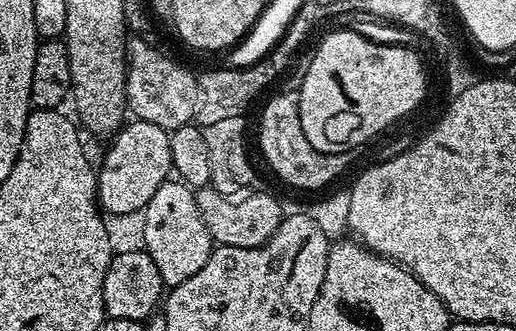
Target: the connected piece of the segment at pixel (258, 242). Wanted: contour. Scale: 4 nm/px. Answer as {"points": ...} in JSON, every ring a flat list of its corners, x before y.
{"points":[[212,185,201,186,195,191,198,212,202,216,202,224,206,224,206,232,210,232,216,246,230,248,258,248,274,236,280,222,286,216,286,210,272,194,252,192,233,200,229,195,219,194]]}

